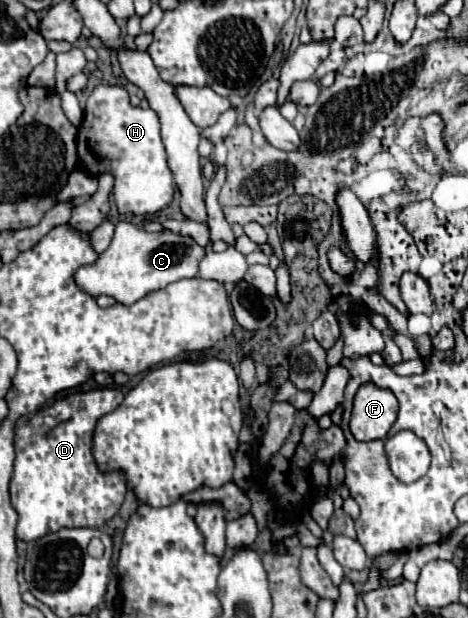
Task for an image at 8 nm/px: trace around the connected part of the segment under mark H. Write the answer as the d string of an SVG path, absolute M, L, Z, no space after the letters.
M98 85L90 93L84 109L84 119L78 127L78 163L80 167L94 177L110 173L114 177L114 201L118 211L132 213L132 215L146 215L158 213L160 209L168 207L174 197L174 179L172 171L168 169L168 157L160 139L160 121L156 111L132 107L128 93L124 87L118 85Z

